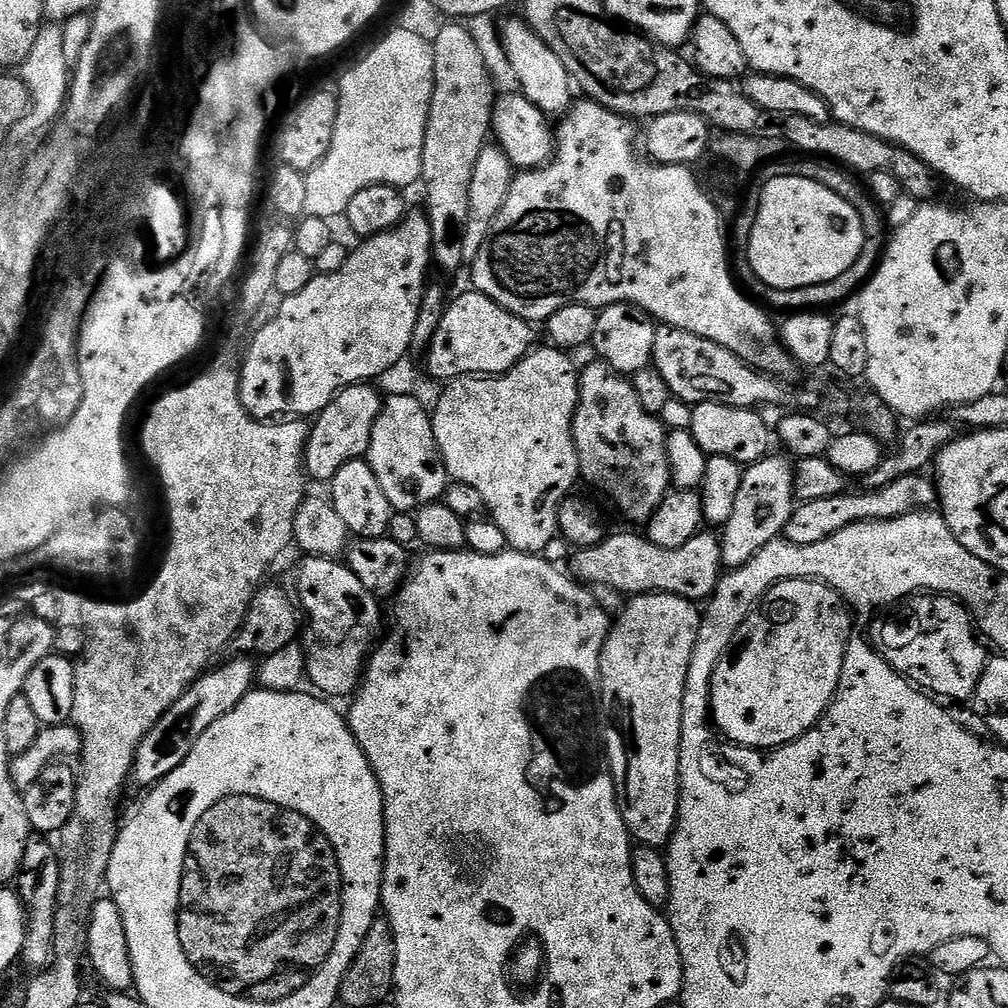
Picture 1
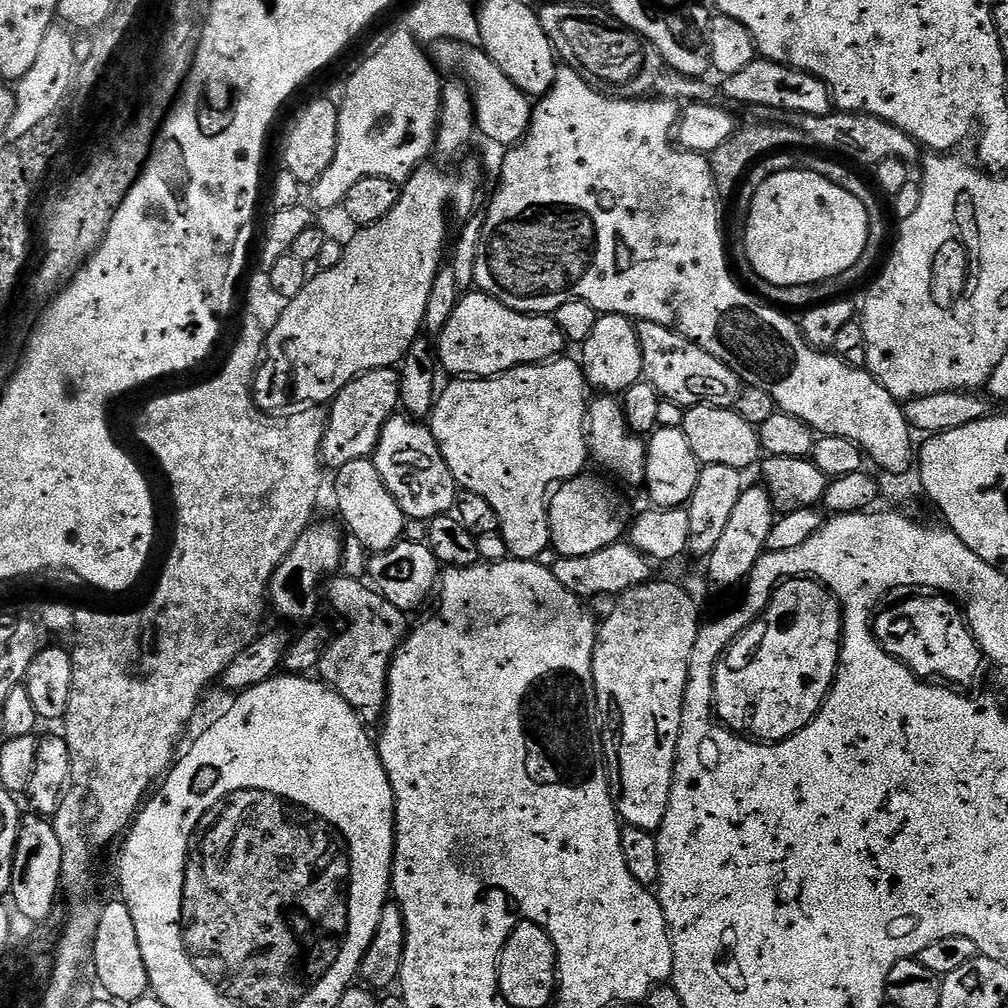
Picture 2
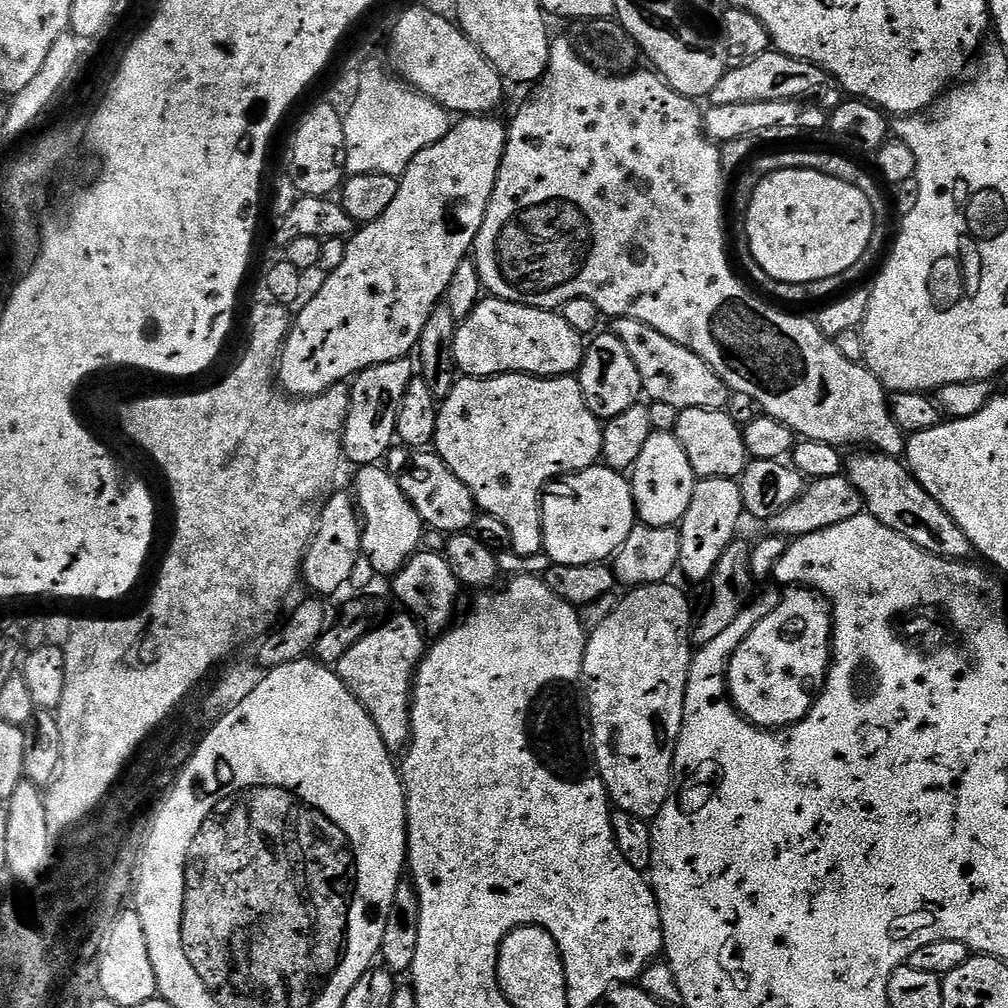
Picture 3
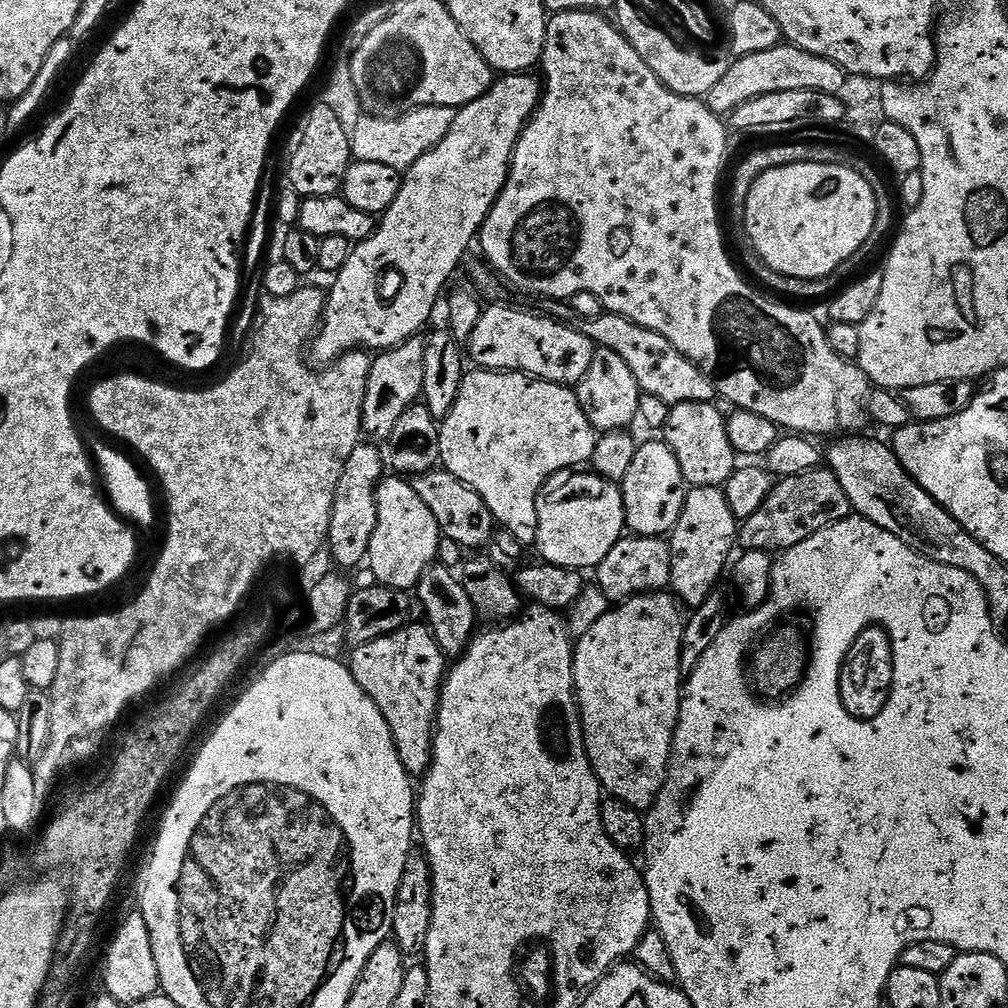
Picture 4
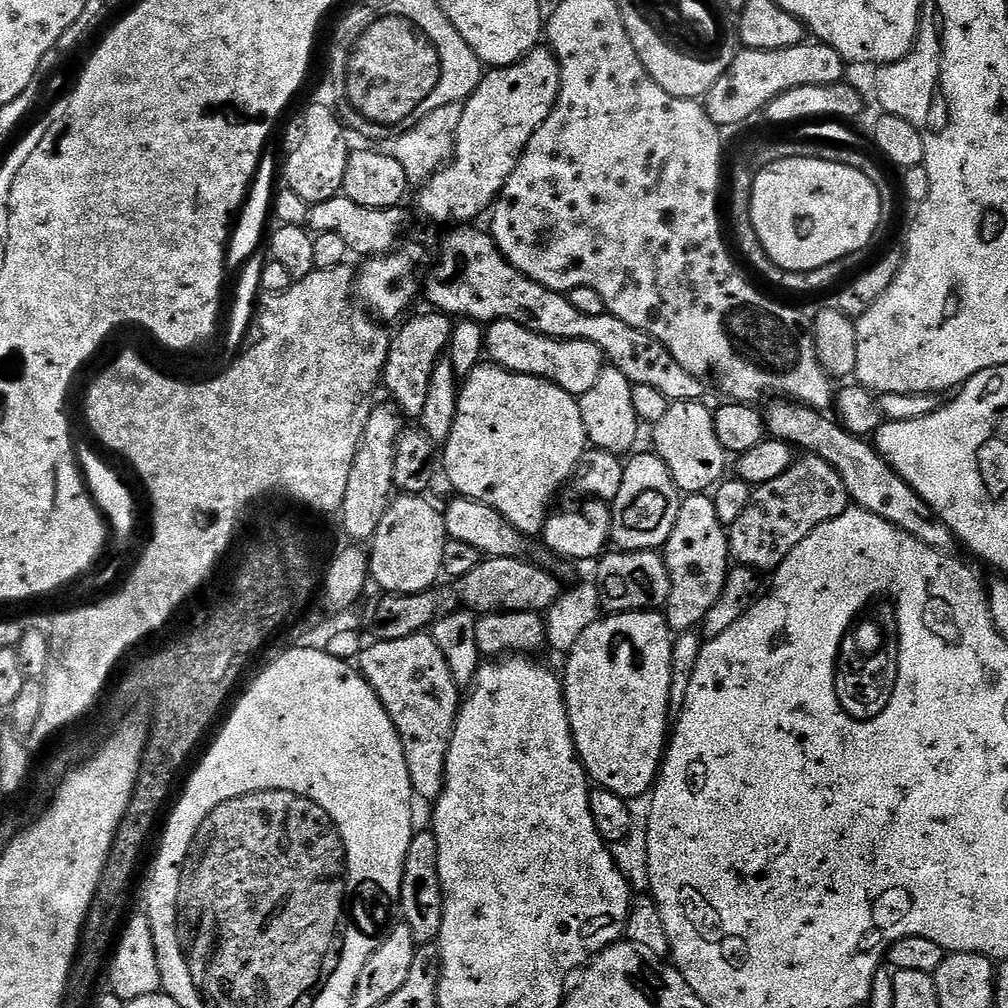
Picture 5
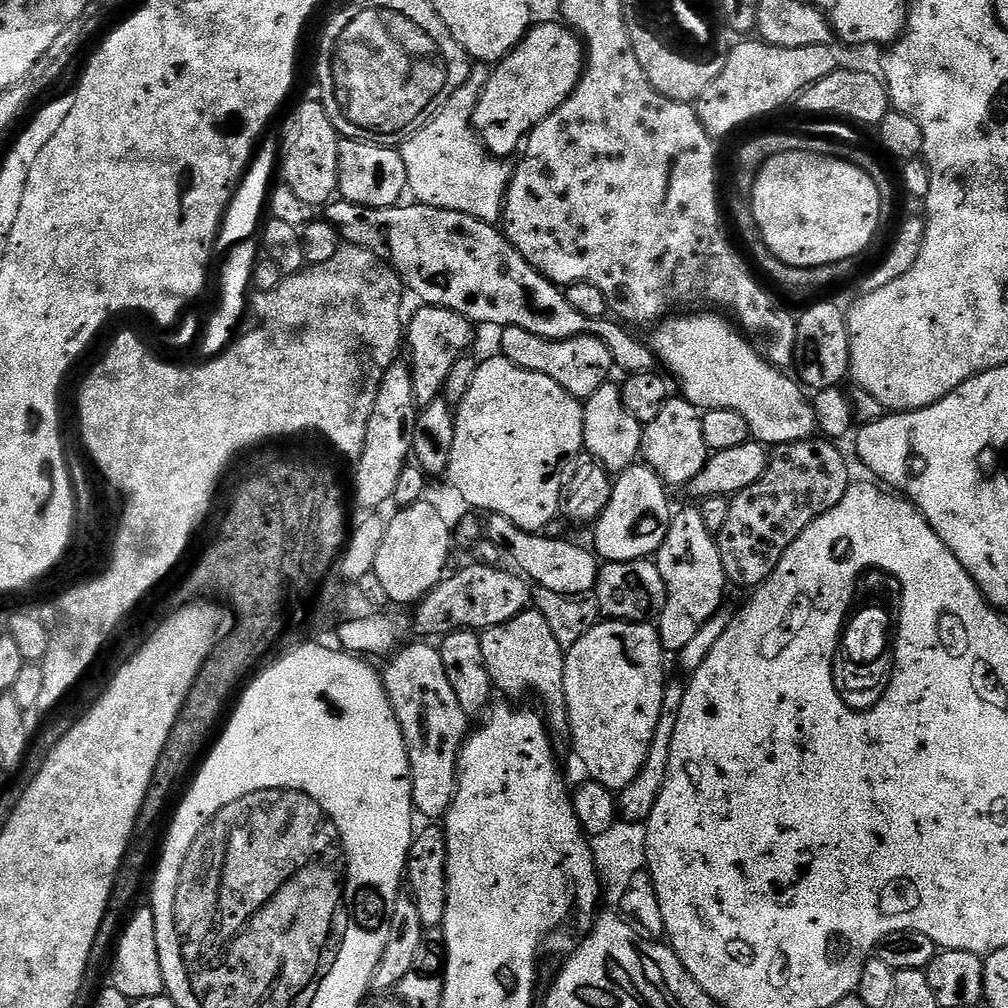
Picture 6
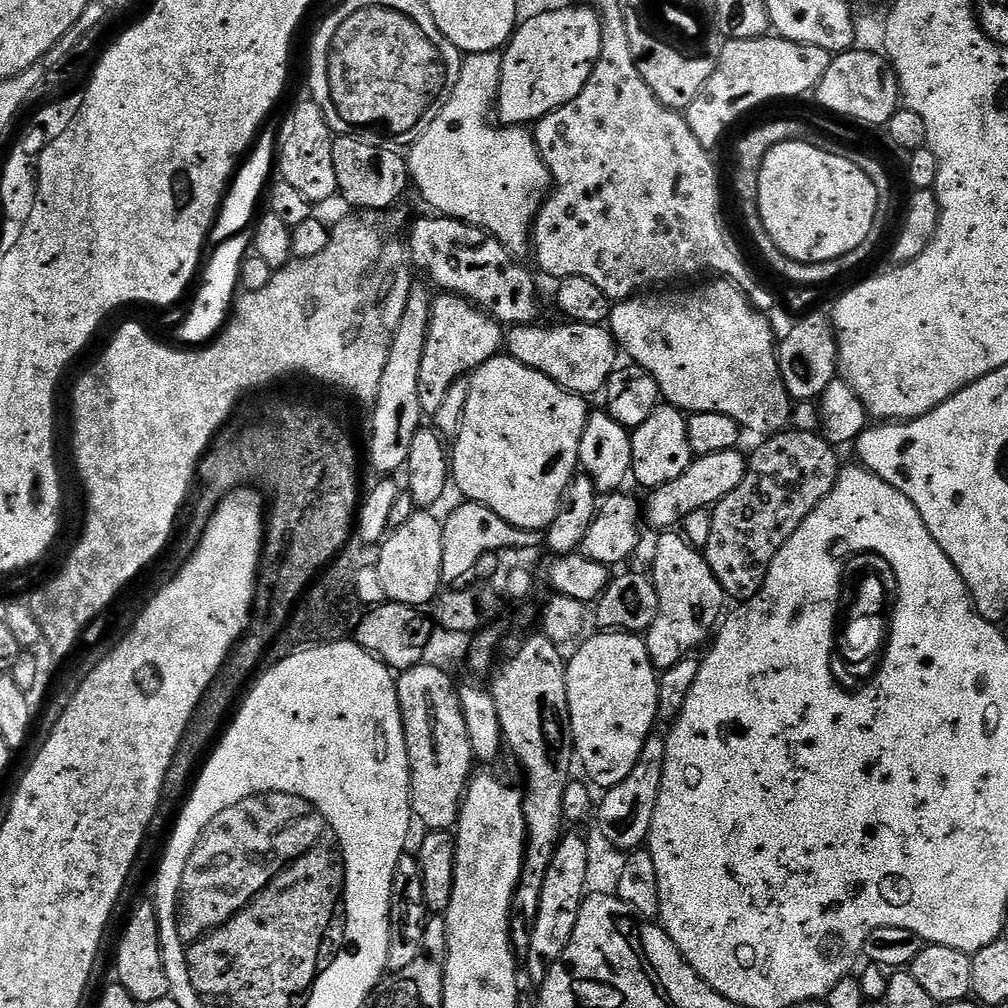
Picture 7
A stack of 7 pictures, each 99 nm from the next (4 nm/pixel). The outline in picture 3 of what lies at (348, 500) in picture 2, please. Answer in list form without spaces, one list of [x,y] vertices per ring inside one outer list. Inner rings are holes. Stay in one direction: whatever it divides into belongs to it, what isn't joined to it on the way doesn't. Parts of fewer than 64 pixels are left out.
[[[366,464],[355,469],[356,492],[354,499],[362,517],[362,554],[381,577],[391,578],[411,556],[421,551],[420,539],[426,533],[424,519],[414,510],[410,498],[402,494],[402,486],[380,464]]]

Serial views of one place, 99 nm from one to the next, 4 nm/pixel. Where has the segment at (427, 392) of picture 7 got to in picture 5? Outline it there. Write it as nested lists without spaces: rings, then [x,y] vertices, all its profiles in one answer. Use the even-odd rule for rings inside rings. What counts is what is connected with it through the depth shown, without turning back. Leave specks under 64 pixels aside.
[[[427,311],[421,316],[409,315],[399,325],[401,328],[392,336],[390,354],[386,358],[384,367],[383,387],[385,389],[388,387],[388,392],[392,395],[391,403],[405,417],[418,418],[422,414],[422,406],[426,402],[426,390],[430,390],[430,374],[433,373],[436,363],[447,353],[448,343],[452,337],[453,321],[445,313]]]

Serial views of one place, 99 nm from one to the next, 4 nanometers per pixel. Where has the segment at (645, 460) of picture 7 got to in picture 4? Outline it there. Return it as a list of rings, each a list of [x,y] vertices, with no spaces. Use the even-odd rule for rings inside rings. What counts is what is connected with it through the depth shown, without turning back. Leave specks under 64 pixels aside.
[[[682,402],[668,409],[668,421],[662,430],[662,439],[670,446],[670,450],[674,450],[674,458],[678,458],[685,485],[692,488],[719,488],[736,473],[738,467],[736,451],[734,446],[730,446],[730,434],[726,434],[728,422],[725,413],[720,413],[716,407],[715,403]]]

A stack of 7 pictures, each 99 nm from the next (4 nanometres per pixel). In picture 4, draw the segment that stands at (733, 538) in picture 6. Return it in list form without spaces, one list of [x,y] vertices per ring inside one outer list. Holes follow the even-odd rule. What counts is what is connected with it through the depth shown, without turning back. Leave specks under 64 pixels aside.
[[[821,466],[806,474],[777,479],[766,502],[762,502],[762,506],[739,525],[738,544],[749,552],[783,554],[798,546],[798,542],[806,542],[806,538],[818,534],[818,530],[826,530],[851,515],[852,503],[846,498],[846,490],[842,490],[842,482],[838,482],[831,468]]]

